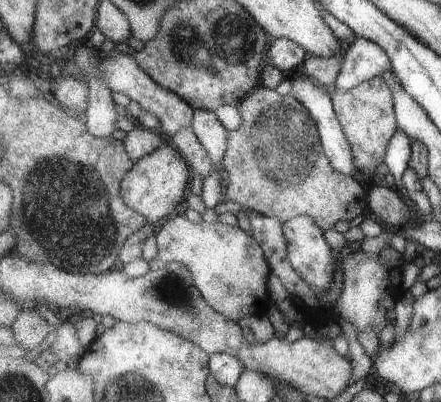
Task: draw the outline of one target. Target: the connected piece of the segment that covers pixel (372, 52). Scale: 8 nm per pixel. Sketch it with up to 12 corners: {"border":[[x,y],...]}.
{"border":[[357,37],[333,88],[353,90],[391,70],[378,42]]}

